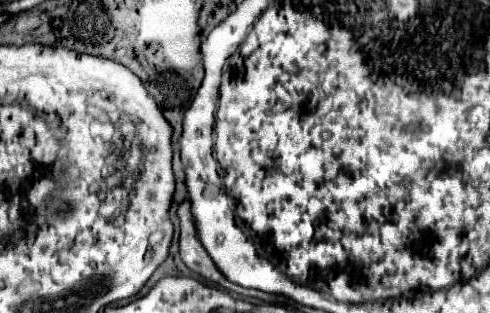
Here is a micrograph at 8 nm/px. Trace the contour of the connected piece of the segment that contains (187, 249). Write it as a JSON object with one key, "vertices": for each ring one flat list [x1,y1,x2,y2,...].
{"vertices":[[188,200,180,202,178,218,180,218,180,258,182,258,182,262,192,272,200,274,202,278,206,278,206,280,210,280,214,284,220,284,222,288,226,288,228,292,238,296,238,286,228,282,224,278,224,274,218,272,218,268,214,266,210,256,202,248,200,240,196,240,196,228,194,228,194,220,190,216,190,202]]}

